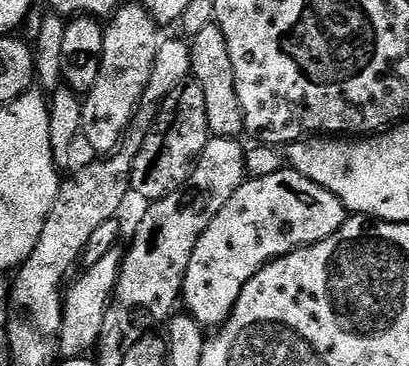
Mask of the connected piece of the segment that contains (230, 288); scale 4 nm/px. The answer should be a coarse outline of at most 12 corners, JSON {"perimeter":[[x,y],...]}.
{"perimeter":[[294,169],[247,179],[195,243],[186,314],[225,324],[267,263],[347,210]]}

